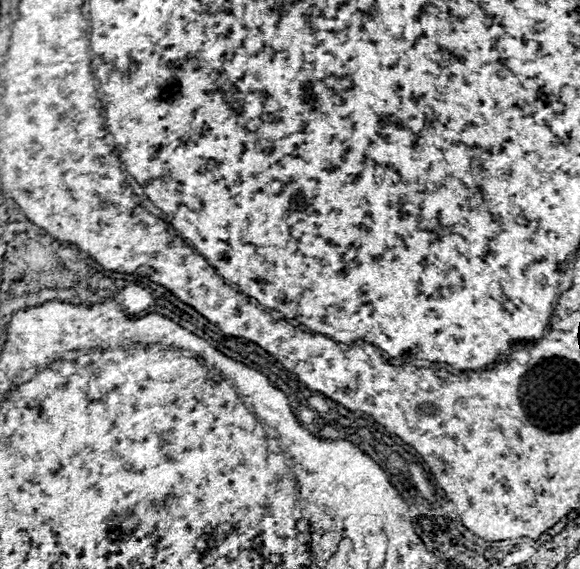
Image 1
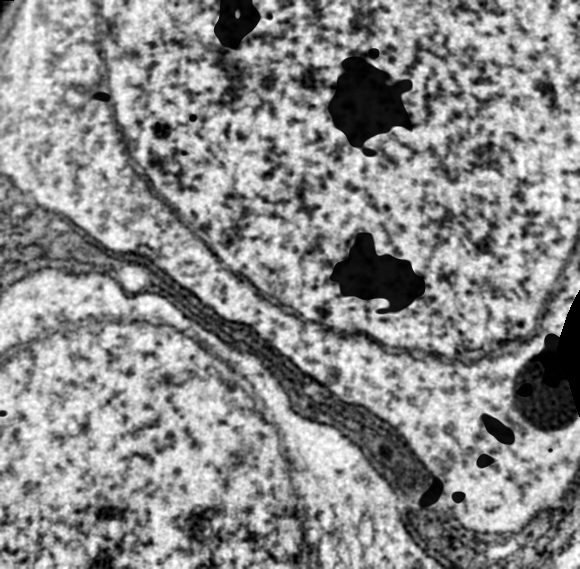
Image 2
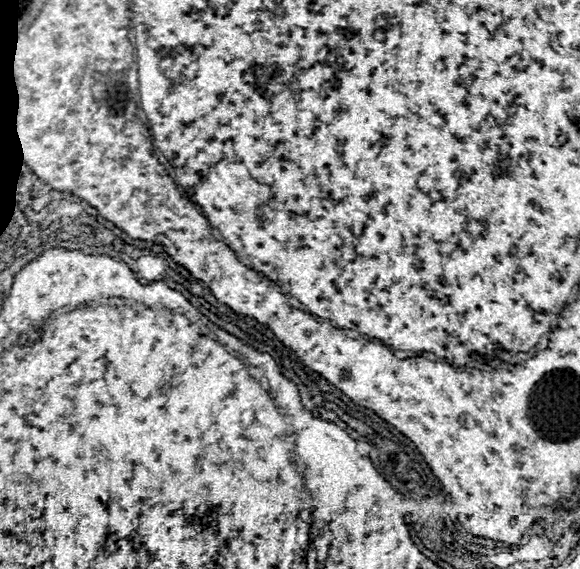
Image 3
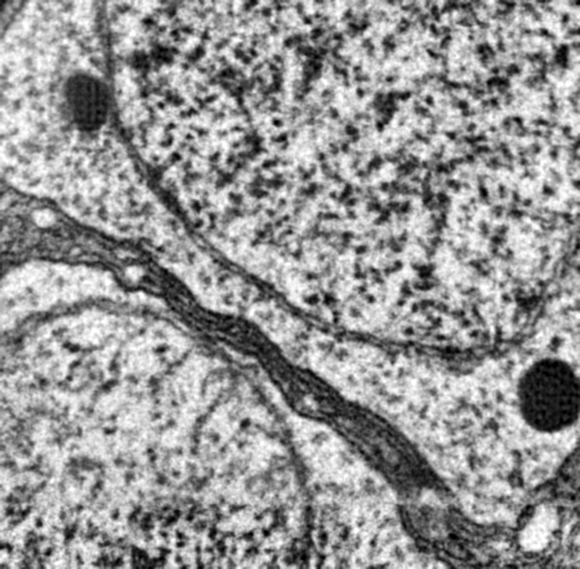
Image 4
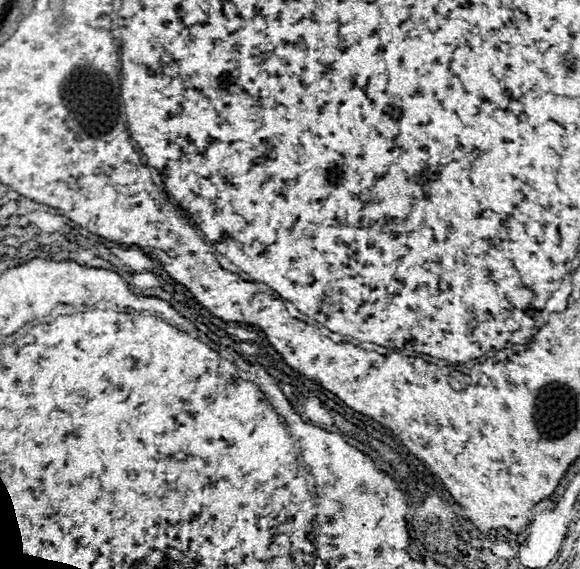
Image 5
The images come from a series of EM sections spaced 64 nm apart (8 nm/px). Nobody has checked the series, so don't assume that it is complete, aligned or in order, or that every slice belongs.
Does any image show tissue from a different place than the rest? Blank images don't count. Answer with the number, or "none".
none

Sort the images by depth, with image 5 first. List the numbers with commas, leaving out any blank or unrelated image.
5, 4, 3, 2, 1

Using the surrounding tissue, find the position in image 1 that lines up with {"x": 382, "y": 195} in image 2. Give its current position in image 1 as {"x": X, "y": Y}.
{"x": 381, "y": 205}

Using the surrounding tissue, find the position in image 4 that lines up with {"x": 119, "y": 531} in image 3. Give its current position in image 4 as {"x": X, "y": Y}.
{"x": 115, "y": 540}

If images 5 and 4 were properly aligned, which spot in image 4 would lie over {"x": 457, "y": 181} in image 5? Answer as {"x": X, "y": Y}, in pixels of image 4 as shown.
{"x": 449, "y": 171}

